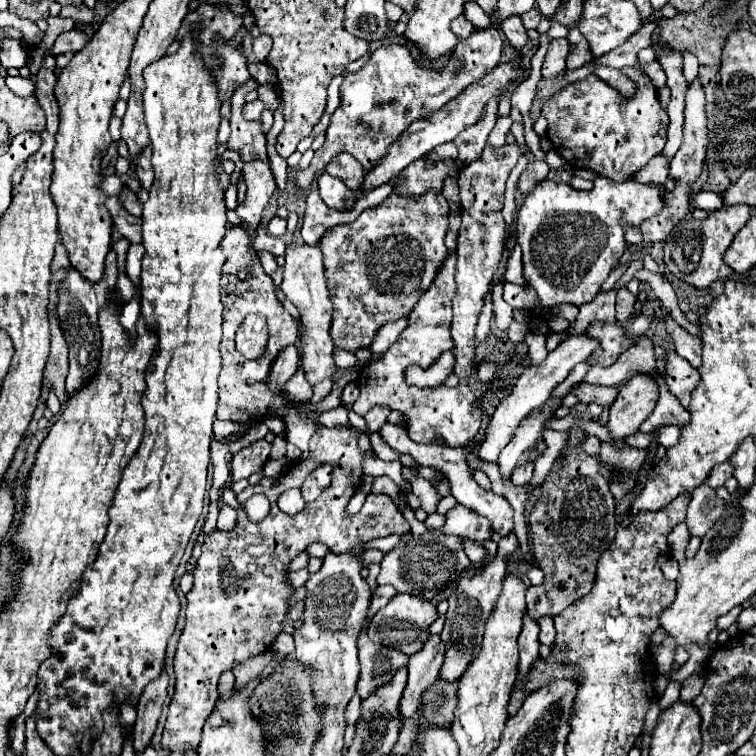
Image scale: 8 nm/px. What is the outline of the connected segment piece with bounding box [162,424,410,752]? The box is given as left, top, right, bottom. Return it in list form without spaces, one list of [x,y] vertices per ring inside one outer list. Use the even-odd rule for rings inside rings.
[[[318,424],[310,440],[310,452],[301,454],[301,459],[308,460],[292,464],[290,470],[280,476],[276,486],[264,490],[264,496],[268,496],[272,506],[270,514],[260,524],[254,524],[246,518],[244,508],[238,506],[238,518],[232,532],[214,530],[204,538],[202,556],[194,568],[194,586],[186,594],[186,624],[174,654],[176,692],[170,702],[166,732],[162,734],[162,746],[168,752],[188,752],[198,748],[202,726],[218,700],[216,686],[220,674],[232,670],[236,662],[258,656],[258,646],[268,648],[282,632],[282,624],[290,610],[288,602],[294,596],[294,588],[288,586],[288,564],[294,556],[304,552],[312,542],[323,543],[330,552],[340,554],[360,540],[366,542],[410,532],[406,518],[394,502],[382,494],[370,494],[358,514],[346,514],[346,506],[362,478],[364,452],[358,448],[358,436],[360,430],[352,426],[326,428]],[[324,462],[334,468],[332,484],[318,500],[314,500],[314,504],[308,502],[302,512],[294,516],[284,514],[276,506],[278,496],[288,488],[302,486],[304,478]]]

